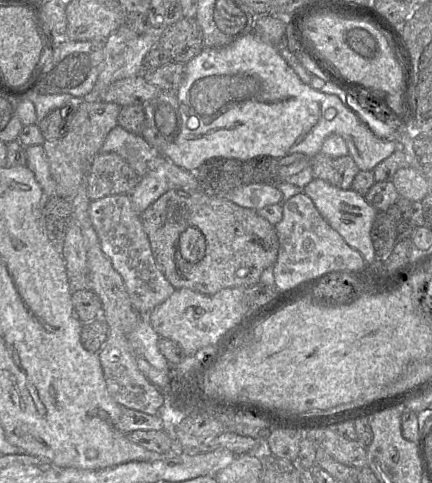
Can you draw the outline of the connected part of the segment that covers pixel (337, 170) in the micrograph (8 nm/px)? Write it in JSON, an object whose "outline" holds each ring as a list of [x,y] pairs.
{"outline":[[[319,152],[310,159],[314,179],[321,179],[340,189],[351,189],[359,172],[350,155],[332,157]]]}

